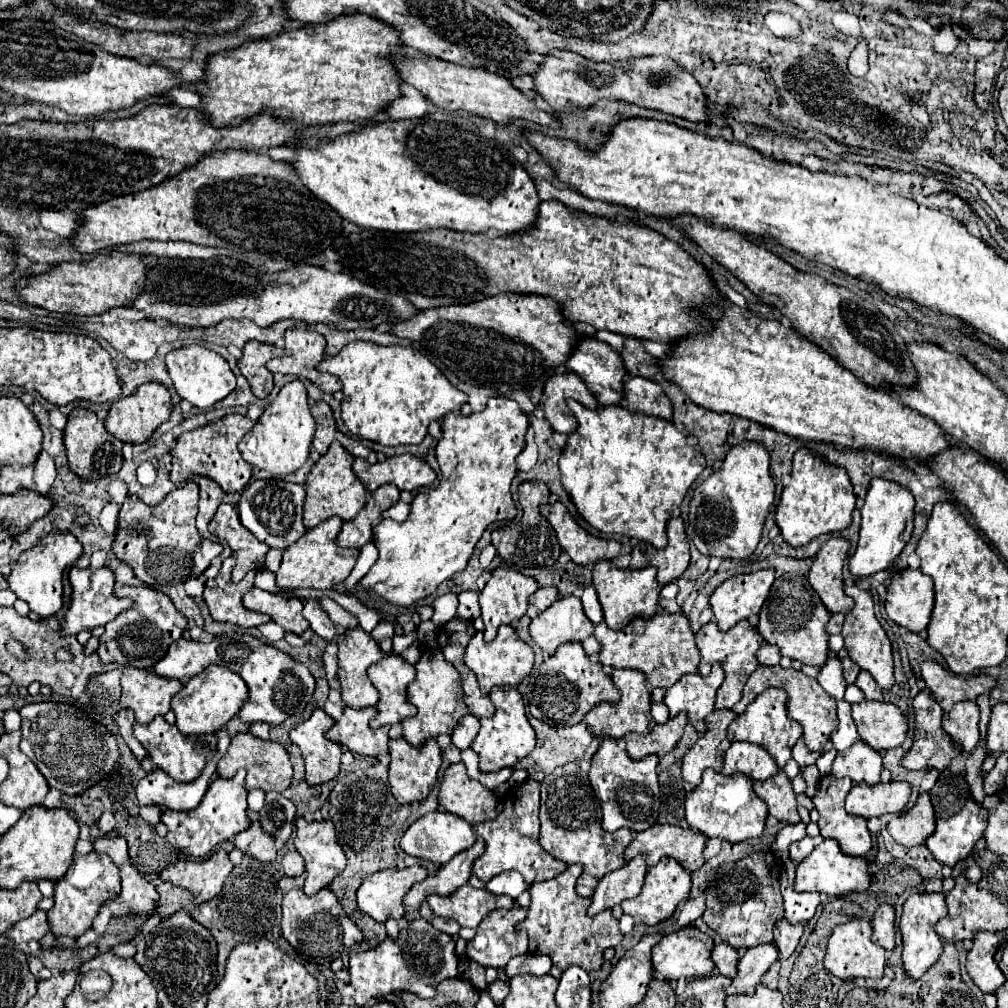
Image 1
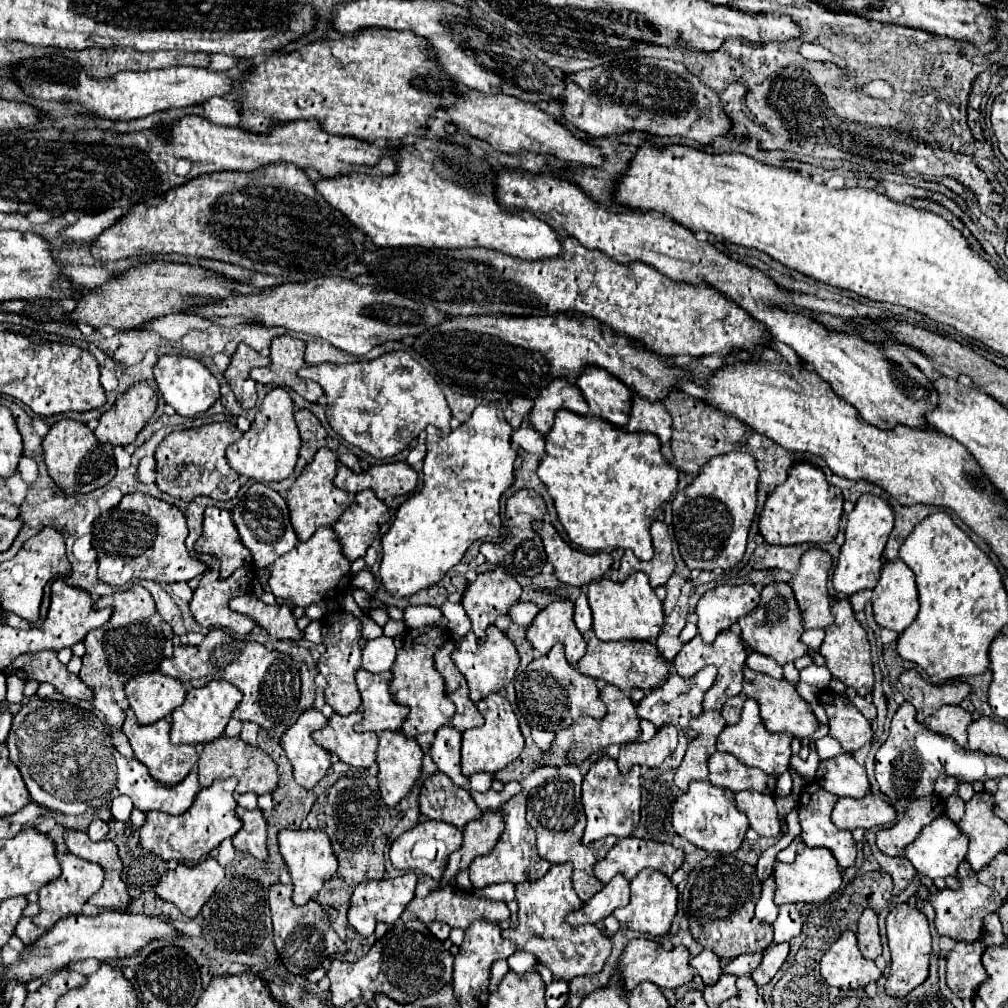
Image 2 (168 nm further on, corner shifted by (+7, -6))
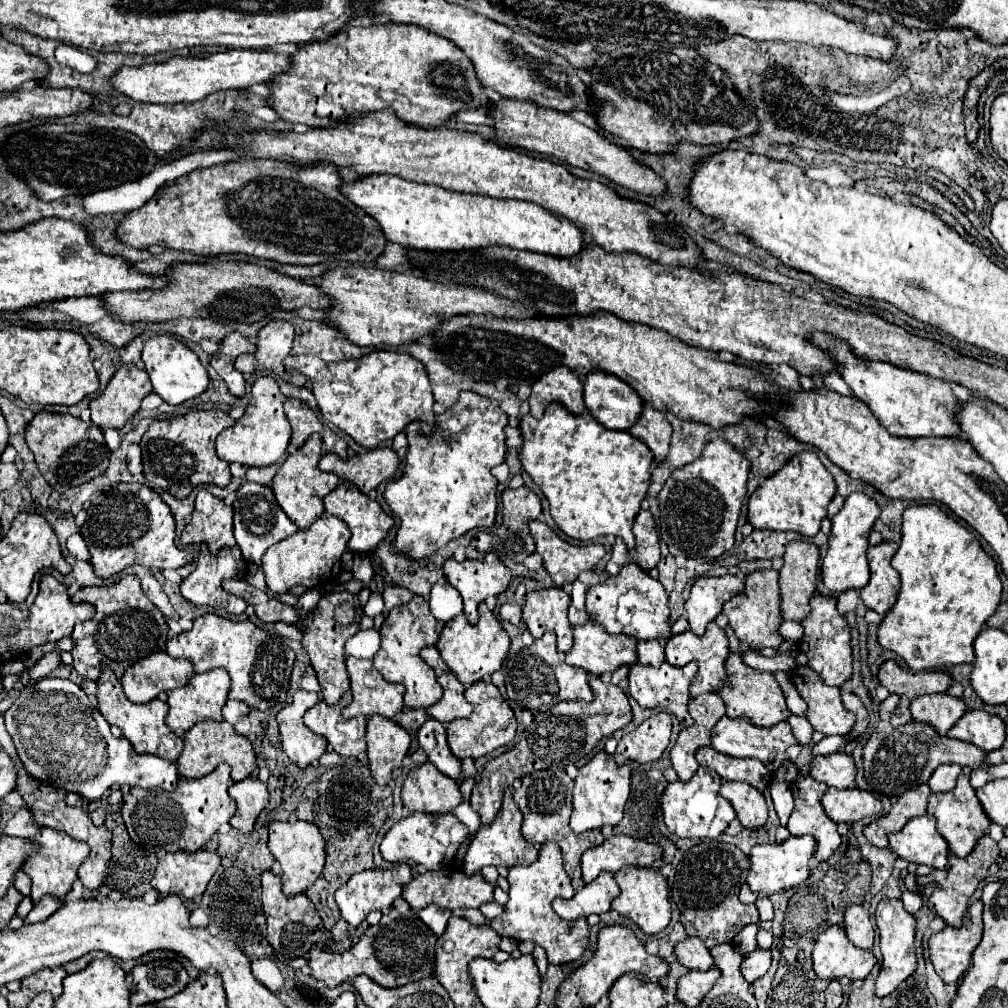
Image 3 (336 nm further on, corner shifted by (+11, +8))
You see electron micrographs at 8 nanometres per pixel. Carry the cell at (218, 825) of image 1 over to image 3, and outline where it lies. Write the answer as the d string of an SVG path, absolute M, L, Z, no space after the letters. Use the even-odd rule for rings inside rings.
M220 764L214 772L210 772L204 778L196 778L196 780L188 780L188 778L180 778L176 790L172 792L164 792L164 790L144 790L144 788L130 788L130 792L124 796L122 802L122 818L126 824L126 830L130 834L130 838L144 850L156 852L156 850L166 850L166 852L176 852L180 850L188 850L188 852L196 852L200 850L216 832L222 824L226 824L236 810L234 800L228 796L228 786L232 784L230 778L230 768L228 764Z

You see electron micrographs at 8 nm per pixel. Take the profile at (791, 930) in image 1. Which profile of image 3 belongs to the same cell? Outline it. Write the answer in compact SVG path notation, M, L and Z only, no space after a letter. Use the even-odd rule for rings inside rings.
M754 950L742 962L742 976L748 982L754 982L754 980L762 978L768 972L770 962L772 962L770 950Z

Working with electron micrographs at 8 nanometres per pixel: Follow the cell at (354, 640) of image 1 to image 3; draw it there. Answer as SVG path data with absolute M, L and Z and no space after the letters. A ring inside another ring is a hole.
M348 592L324 594L320 598L320 602L316 604L316 608L312 608L306 614L306 618L302 620L302 634L304 634L302 646L308 652L310 660L312 660L312 668L316 670L316 676L318 676L318 682L320 682L320 688L322 688L324 702L328 702L328 704L336 704L340 700L340 696L350 690L350 680L348 680L346 664L344 664L344 660L346 660L344 642L358 632L358 624L352 624L350 628L344 628L344 626L338 626L336 620L334 620L334 608L340 602L350 600L350 598L352 598L352 594L348 594Z

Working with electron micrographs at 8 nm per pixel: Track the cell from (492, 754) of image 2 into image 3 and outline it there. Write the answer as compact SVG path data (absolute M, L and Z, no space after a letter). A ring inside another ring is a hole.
M474 682L464 690L464 698L474 706L472 714L464 720L452 720L446 726L448 746L456 758L480 758L500 746L506 746L516 734L516 718L512 708L506 704L498 688L490 682Z

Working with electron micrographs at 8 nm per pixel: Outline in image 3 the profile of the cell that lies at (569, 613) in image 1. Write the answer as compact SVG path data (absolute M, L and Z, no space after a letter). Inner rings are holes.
M544 588L528 592L522 606L522 620L534 638L540 638L546 630L556 632L558 652L572 648L572 626L568 622L570 596L562 588Z

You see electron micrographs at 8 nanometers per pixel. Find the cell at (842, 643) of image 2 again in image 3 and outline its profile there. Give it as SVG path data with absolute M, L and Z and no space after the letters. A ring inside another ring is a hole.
M816 594L810 600L810 616L800 624L804 628L802 642L798 642L800 652L808 656L808 666L820 674L820 678L830 686L842 686L852 676L852 648L850 648L850 628L844 616L836 610L836 600L832 596Z

